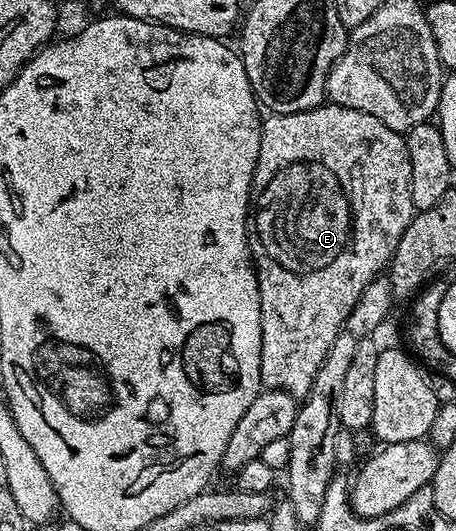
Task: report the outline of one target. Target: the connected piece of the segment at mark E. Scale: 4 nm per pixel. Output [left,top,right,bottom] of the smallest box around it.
[251,103,415,399]

